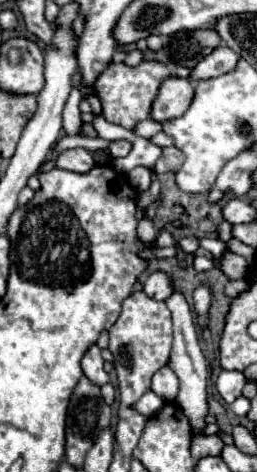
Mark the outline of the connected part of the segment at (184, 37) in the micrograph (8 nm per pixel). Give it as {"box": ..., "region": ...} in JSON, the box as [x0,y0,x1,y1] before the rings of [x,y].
{"box":[167,30,219,68],"region":[[[195,30],[195,32],[181,32],[169,38],[167,50],[169,60],[177,66],[193,68],[203,56],[211,54],[219,46],[219,34],[211,30]]]}

